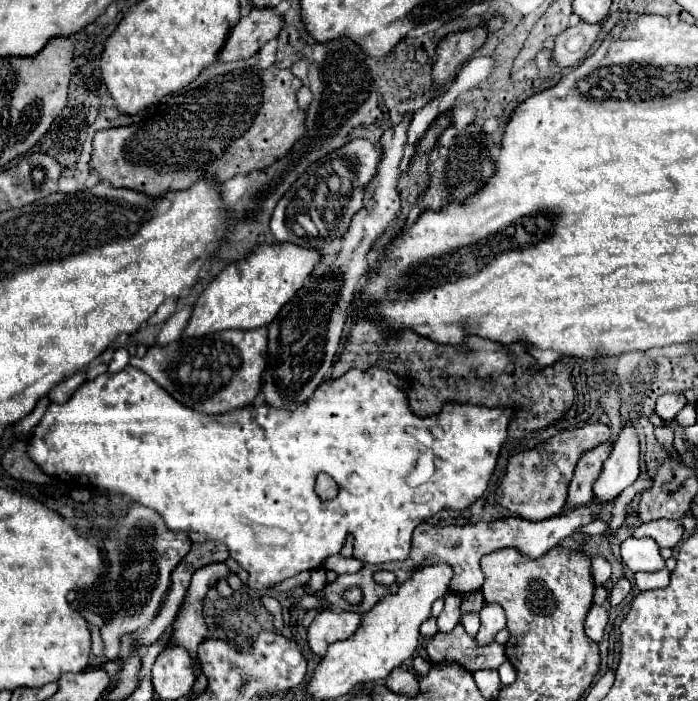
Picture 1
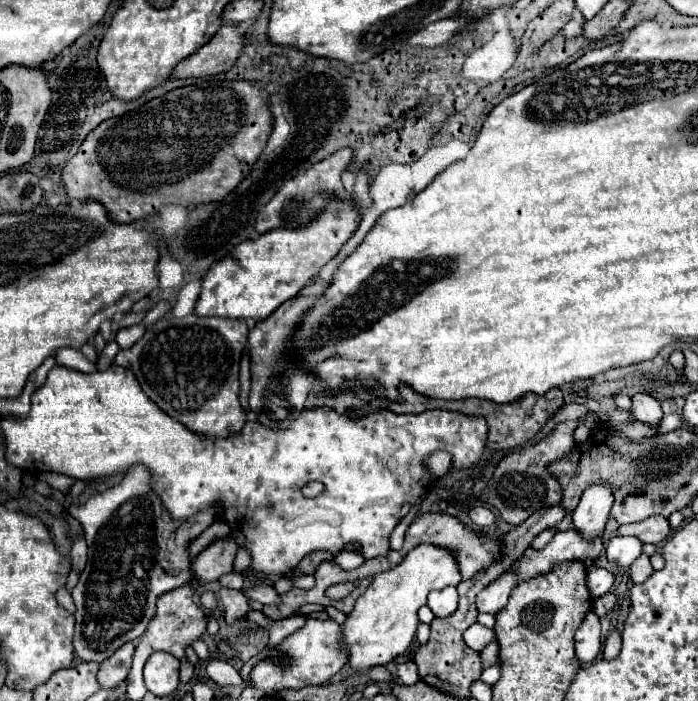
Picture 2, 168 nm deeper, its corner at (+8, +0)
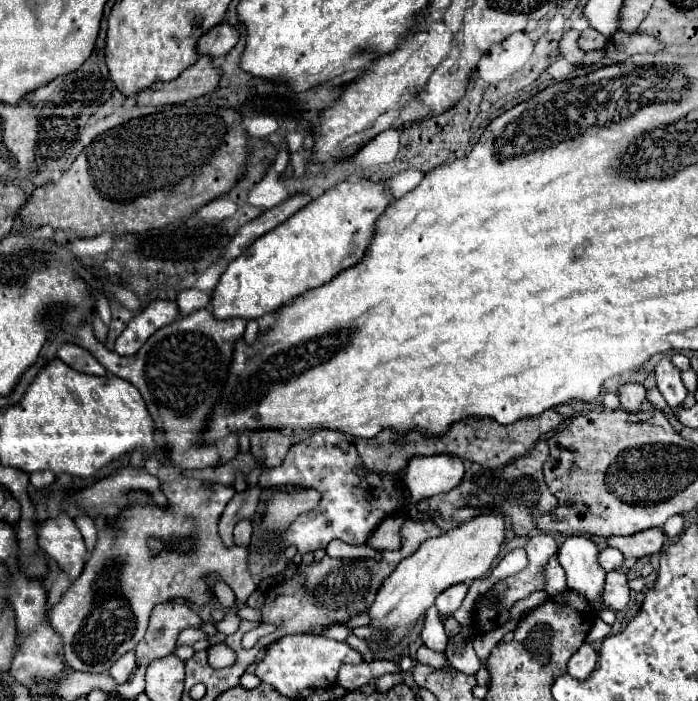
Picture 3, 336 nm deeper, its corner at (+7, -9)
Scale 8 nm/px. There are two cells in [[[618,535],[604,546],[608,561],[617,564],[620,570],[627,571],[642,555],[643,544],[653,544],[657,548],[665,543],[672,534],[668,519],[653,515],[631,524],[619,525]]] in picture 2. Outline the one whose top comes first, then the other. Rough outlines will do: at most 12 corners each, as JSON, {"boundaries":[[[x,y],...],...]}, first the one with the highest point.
{"boundaries":[[[653,515],[619,525],[619,536],[634,536],[660,548],[673,531],[667,518]],[[614,536],[604,546],[608,561],[627,571],[642,555],[643,542]]]}

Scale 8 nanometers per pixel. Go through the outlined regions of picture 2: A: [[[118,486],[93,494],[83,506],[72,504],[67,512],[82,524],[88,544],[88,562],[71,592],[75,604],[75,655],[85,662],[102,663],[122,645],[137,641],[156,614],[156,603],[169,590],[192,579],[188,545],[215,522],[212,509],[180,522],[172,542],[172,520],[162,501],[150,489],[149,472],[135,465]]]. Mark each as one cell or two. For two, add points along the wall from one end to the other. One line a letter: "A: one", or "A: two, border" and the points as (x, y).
A: one

